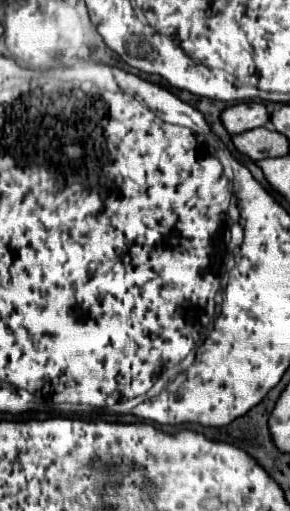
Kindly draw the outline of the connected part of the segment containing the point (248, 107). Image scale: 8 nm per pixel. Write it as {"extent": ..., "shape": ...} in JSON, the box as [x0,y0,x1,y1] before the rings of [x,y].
{"extent":[221,102,269,134],"shape":[[[239,102],[221,112],[221,122],[229,134],[239,134],[251,128],[267,126],[269,112],[261,102]]]}

